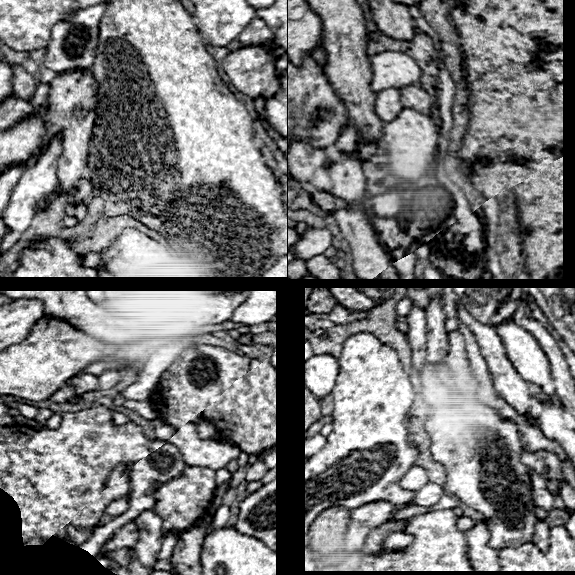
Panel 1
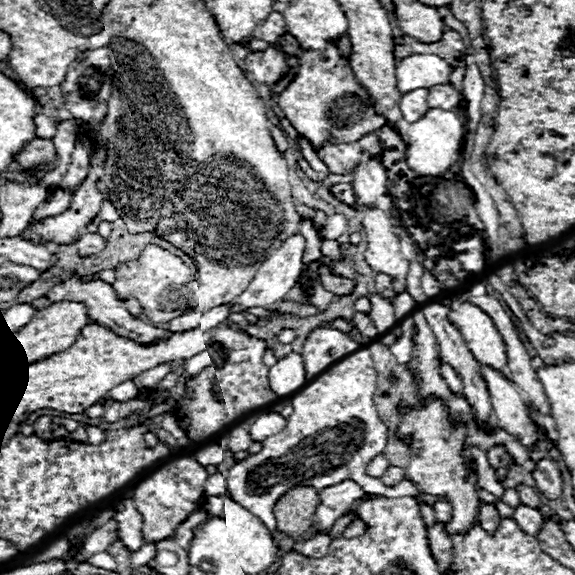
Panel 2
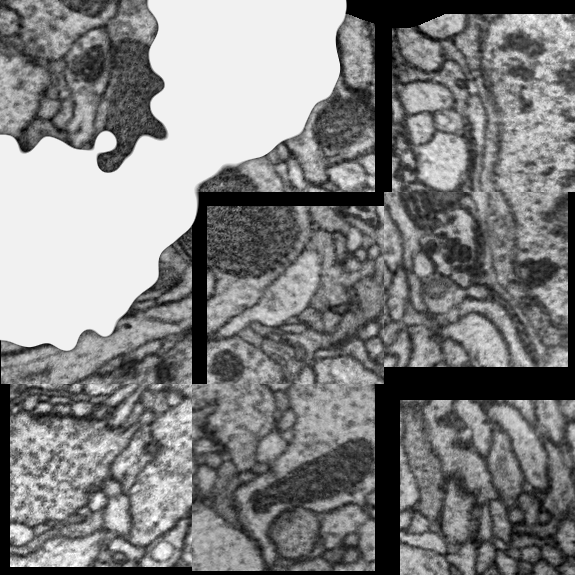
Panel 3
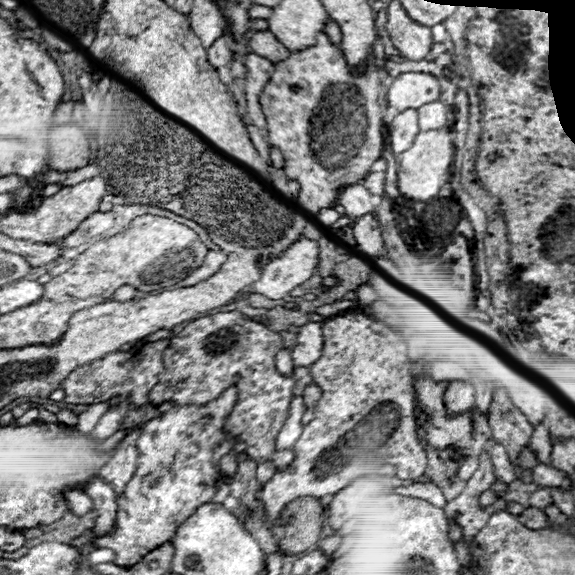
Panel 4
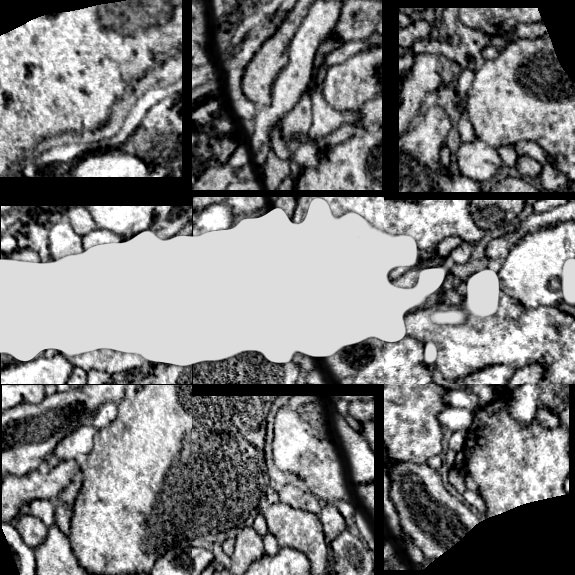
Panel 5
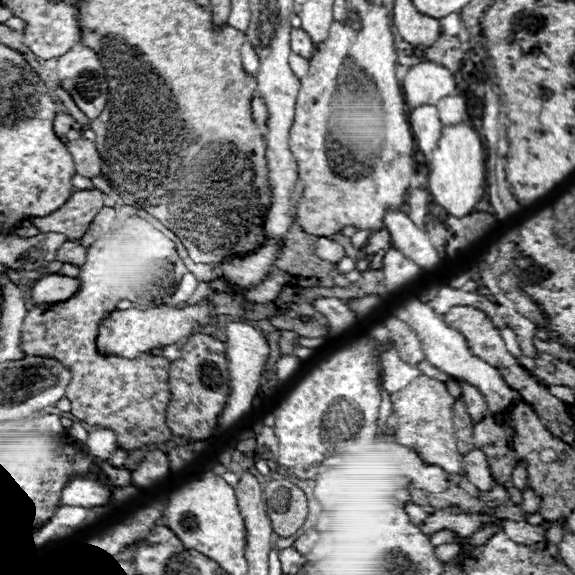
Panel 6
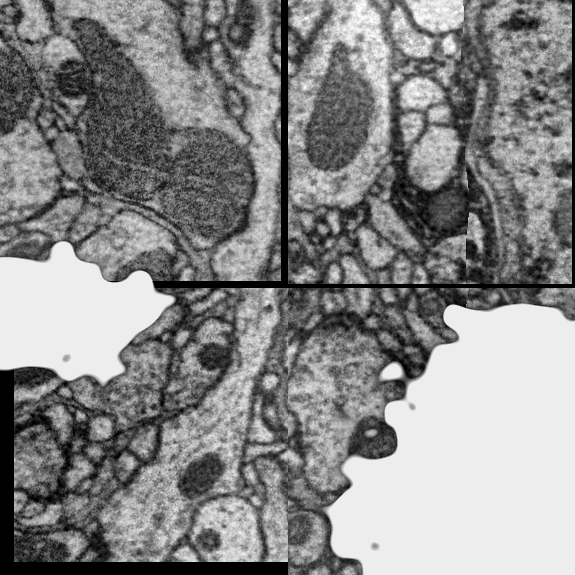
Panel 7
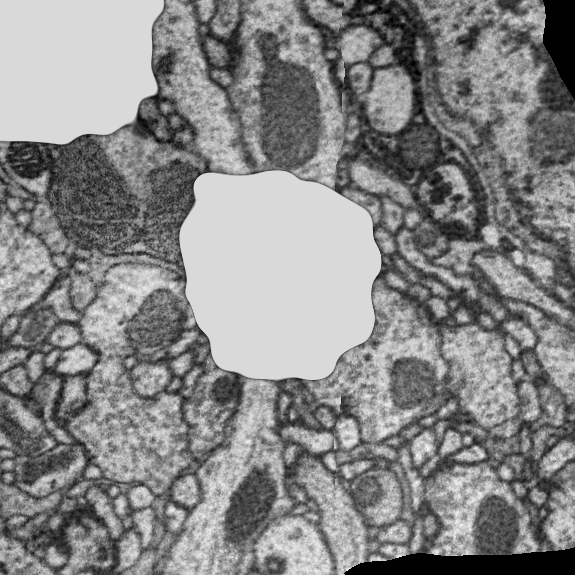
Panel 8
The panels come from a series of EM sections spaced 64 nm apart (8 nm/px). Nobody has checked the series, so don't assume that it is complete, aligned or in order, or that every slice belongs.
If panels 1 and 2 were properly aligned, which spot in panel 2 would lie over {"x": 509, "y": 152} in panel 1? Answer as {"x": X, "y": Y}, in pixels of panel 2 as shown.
{"x": 537, "y": 148}

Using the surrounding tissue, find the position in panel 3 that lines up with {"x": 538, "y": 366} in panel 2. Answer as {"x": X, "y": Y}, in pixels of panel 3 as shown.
{"x": 563, "y": 412}

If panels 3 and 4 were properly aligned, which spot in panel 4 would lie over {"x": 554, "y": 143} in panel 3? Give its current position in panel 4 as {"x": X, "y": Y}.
{"x": 535, "y": 125}

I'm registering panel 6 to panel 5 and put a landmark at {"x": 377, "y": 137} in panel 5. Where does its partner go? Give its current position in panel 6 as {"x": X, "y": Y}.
{"x": 366, "y": 422}

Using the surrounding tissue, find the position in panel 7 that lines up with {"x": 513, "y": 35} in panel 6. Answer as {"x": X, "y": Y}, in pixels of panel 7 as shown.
{"x": 509, "y": 33}

